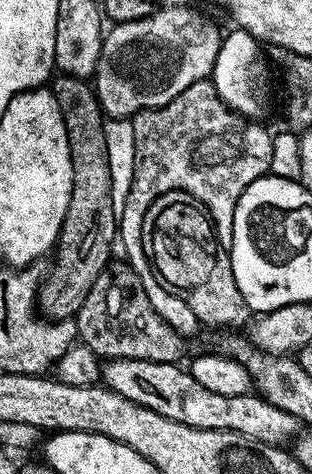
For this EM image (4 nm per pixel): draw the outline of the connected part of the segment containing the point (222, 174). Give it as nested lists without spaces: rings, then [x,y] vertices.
[[[209,79],[192,82],[188,90],[176,94],[172,102],[159,108],[149,108],[133,116],[136,134],[136,162],[132,182],[125,189],[126,201],[120,210],[117,239],[120,248],[126,251],[129,267],[140,278],[148,294],[148,302],[160,314],[160,318],[172,326],[184,338],[190,338],[200,328],[196,314],[180,298],[165,292],[154,277],[150,262],[142,245],[142,223],[148,206],[165,192],[187,192],[206,207],[210,214],[218,240],[224,246],[232,242],[230,212],[236,214],[236,202],[240,194],[252,182],[267,175],[272,162],[272,132],[254,118],[247,118],[234,112],[216,94],[216,86]]]

